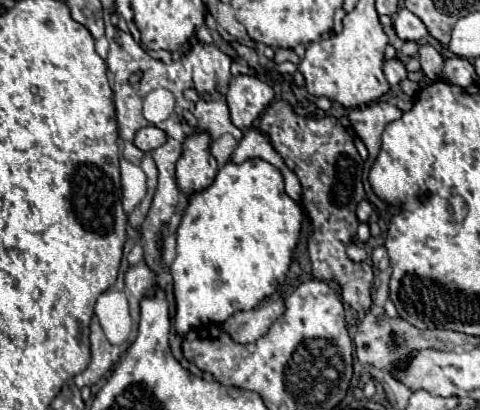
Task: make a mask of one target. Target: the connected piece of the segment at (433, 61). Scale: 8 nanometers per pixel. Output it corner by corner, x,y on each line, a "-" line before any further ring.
421,44
419,46
419,62
421,62
421,70
427,78
431,78
431,80
441,78
443,56
431,44

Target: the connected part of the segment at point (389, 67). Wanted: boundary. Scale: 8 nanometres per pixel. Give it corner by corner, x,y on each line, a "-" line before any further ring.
397,58
393,60
385,60
385,66
383,66
383,72
385,72
385,78
391,86
397,86
401,80
407,78
407,70
405,70
405,64

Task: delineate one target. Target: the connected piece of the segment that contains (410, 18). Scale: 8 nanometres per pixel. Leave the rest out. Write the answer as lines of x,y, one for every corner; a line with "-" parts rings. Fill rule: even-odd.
407,8
399,10
399,12
393,16
393,26
395,26
395,30
397,30
397,36
399,36
401,40
405,40
405,42
409,42
409,40
419,42
419,40
427,38
427,34
429,34
427,28
425,28
425,24
423,24
413,12
409,12

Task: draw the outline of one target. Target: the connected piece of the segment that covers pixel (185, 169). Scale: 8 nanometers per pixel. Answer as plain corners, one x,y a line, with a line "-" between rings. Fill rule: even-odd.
197,134
185,140
185,152
177,162
177,186
185,196
203,192
217,176
217,162
209,152
209,136

